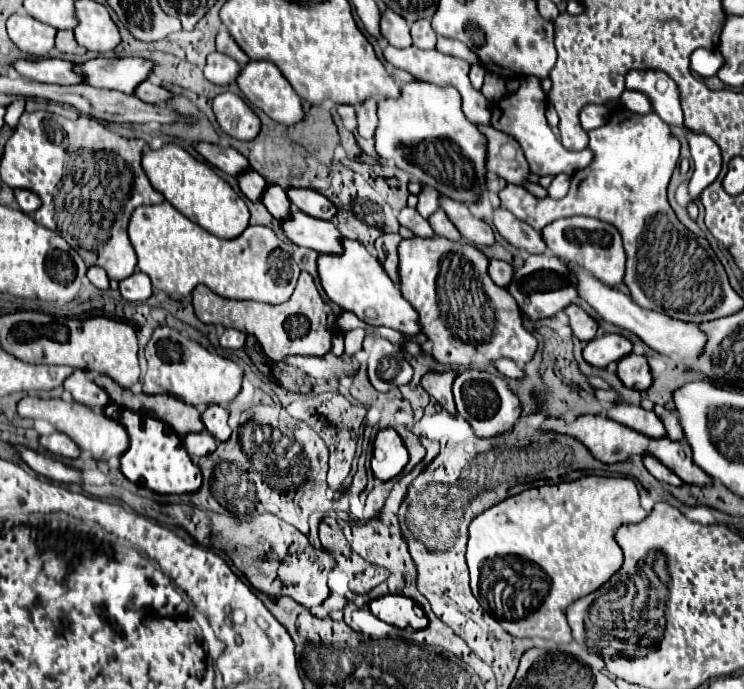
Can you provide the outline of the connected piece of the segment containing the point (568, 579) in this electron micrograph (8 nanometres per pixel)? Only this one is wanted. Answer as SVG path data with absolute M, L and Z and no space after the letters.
M582 477L578 481L534 487L512 495L470 523L466 563L472 595L512 637L542 637L556 643L570 643L572 635L566 623L568 605L604 585L620 569L622 549L614 533L620 525L639 523L646 516L636 483L628 477Z

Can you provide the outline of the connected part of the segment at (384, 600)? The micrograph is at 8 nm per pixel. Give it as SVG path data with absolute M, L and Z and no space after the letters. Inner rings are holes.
M404 595L378 597L370 603L370 611L380 621L400 629L424 629L428 625L428 617L422 607Z

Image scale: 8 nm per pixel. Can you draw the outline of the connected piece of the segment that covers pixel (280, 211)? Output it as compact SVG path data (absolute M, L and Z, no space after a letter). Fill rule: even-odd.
M270 185L266 191L266 197L262 197L262 203L274 219L278 219L278 221L290 219L290 199L288 199L284 189Z

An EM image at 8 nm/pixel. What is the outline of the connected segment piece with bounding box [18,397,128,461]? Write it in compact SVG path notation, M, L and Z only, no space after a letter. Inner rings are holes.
M24 397L18 403L18 415L28 419L44 419L52 423L58 431L66 433L80 449L90 451L94 459L108 461L110 457L120 457L128 445L128 433L116 421L110 421L101 409L91 409L78 401L64 401L64 399L40 399L40 397Z

